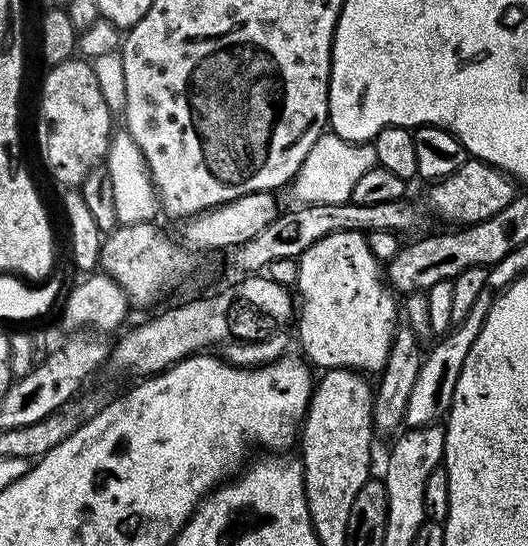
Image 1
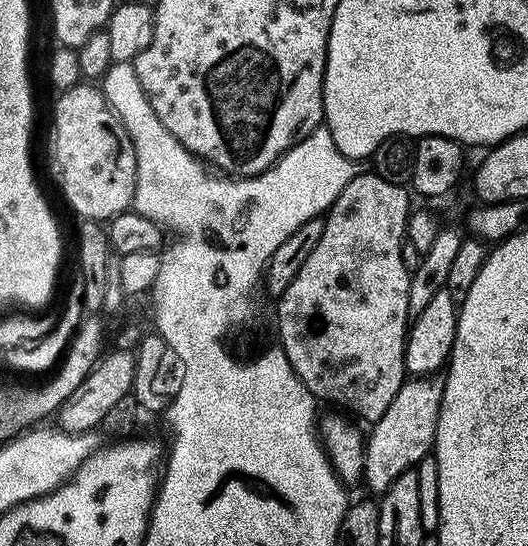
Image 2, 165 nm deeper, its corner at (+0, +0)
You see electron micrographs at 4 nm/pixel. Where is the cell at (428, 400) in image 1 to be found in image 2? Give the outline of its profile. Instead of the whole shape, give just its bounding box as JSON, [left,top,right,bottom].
[363,374,444,494]

